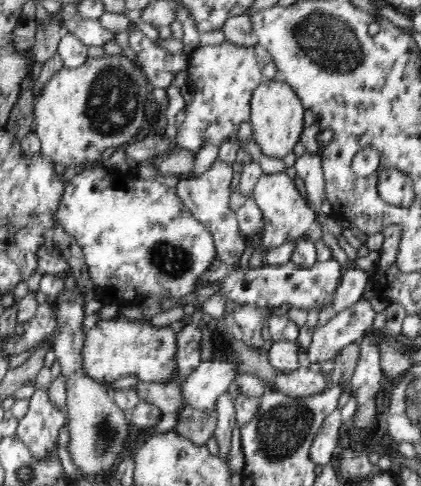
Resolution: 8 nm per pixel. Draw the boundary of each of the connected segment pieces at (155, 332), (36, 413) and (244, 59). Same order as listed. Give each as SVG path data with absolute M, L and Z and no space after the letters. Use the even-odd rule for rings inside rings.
M120 316L116 319L99 320L93 328L87 330L83 347L82 369L86 375L90 375L100 383L110 383L124 376L137 376L140 381L168 384L179 372L176 361L173 360L177 354L177 333L166 325L165 327L154 327L150 320L132 321Z
M36 389L29 402L29 408L16 428L16 436L24 442L36 458L46 458L56 452L58 430L65 426L64 408L50 402L48 390Z
M226 40L220 45L198 46L188 58L187 72L189 74L187 86L193 96L190 104L184 108L184 120L177 128L175 142L180 147L194 153L204 148L204 144L222 146L224 142L232 140L238 134L242 122L250 123L253 90L256 90L256 87L264 80L254 47L238 46Z

